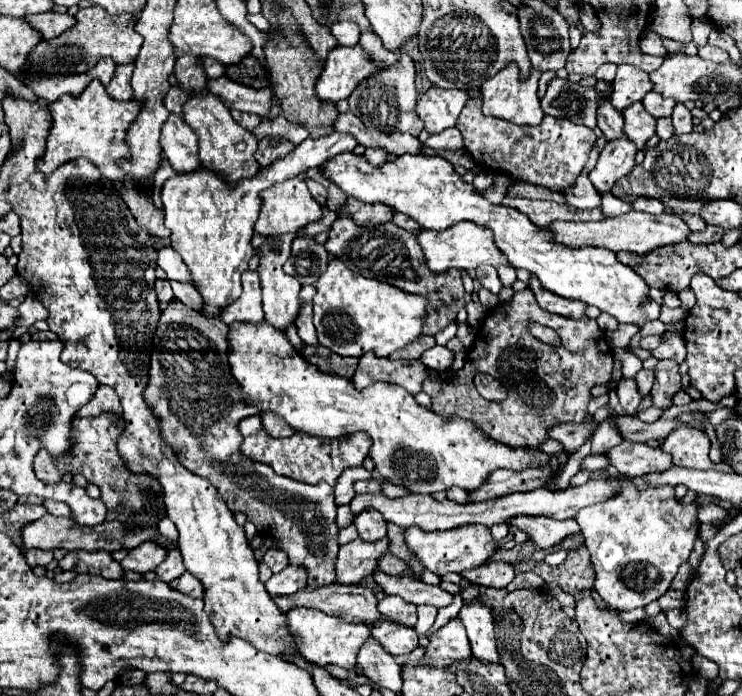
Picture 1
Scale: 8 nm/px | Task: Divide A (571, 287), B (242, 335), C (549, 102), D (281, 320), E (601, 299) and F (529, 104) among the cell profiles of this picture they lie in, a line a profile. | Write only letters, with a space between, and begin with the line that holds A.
A E
B
C
D
F

